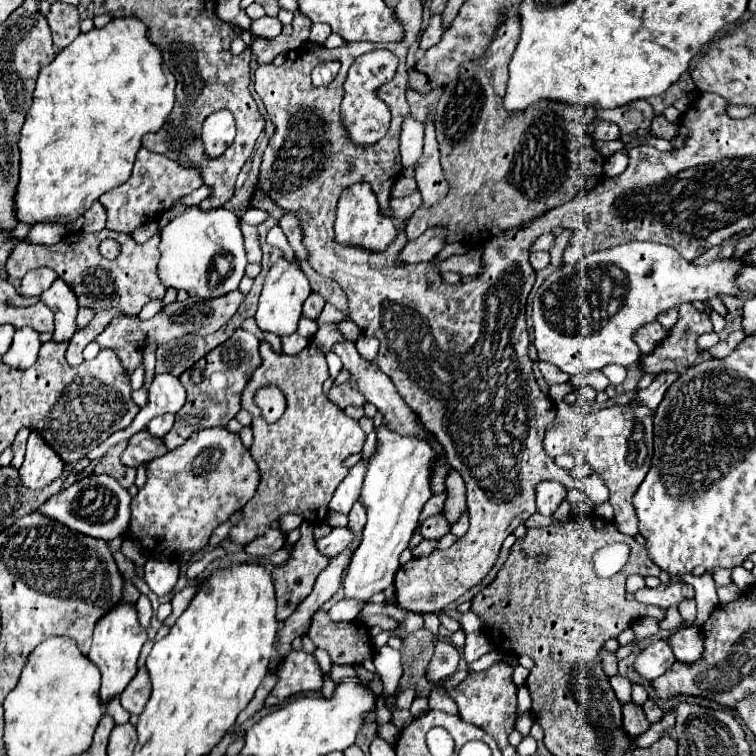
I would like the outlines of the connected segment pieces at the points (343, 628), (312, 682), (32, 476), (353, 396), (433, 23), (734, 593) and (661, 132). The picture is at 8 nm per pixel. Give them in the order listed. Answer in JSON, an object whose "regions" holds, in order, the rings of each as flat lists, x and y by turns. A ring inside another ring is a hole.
{"regions":[[[325,611,313,615,309,637,317,647,329,653,333,663,339,665,359,665,375,655,369,629,355,625,353,621,331,621]],[[289,651,277,669,277,685,265,699,265,705,281,705,287,697,303,691,319,691,323,671,313,655,305,651]],[[31,431,27,441,25,461,19,469,23,485,29,489,43,489,45,485,49,485,61,475,63,465,65,463,57,457,57,453,53,453,53,449,45,445,45,439,41,437,41,433]],[[349,383,333,385,329,391,329,399,331,399,331,403,335,403,341,409,345,409,347,405,363,405,365,403,365,397,357,389,353,389]],[[431,15,429,25,421,37,421,49,433,47,441,39,441,35,443,35,443,19,441,19,441,15]],[[727,585,727,587,721,587,721,589,717,589,717,595,719,595,719,601,721,601,721,605,725,605,725,603,731,603,731,601,737,601,743,593,739,591,739,587,737,585]],[[657,115,653,119,653,125,651,125,651,133,657,135,657,137,665,137,665,139,671,139,675,133,677,133,677,125,673,125,671,121,665,121,663,115]]]}

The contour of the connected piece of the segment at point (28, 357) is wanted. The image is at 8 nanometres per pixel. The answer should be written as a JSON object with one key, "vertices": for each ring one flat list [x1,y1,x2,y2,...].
{"vertices":[[21,327,13,335,13,343,9,351,3,355,3,363,15,369,27,369,35,363,37,351,39,351,39,333,29,327]]}

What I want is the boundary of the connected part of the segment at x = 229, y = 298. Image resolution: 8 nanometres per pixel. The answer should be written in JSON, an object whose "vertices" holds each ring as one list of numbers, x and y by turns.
{"vertices":[[235,289,235,291,227,293,225,297,217,297,217,299,189,297,185,301,173,301,147,321,139,319,137,315,123,317,123,313,117,313,117,317,113,317,113,321,95,337,95,341,99,343,101,349,113,349,117,353,123,369,125,369,125,375,131,375,143,363,143,357,145,357,149,343,155,343,159,347,159,345,165,345,171,339,183,337,187,333,211,335,231,319,231,315,239,309,241,301,243,301,243,293,239,293,239,289]]}

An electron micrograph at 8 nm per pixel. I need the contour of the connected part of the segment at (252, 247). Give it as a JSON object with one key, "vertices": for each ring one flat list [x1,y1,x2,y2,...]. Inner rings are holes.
{"vertices":[[241,223,241,231,243,231,243,237,245,237,247,261,249,263,259,263,261,261,261,249,259,249,259,235,257,235,257,229,255,229,253,225]]}

